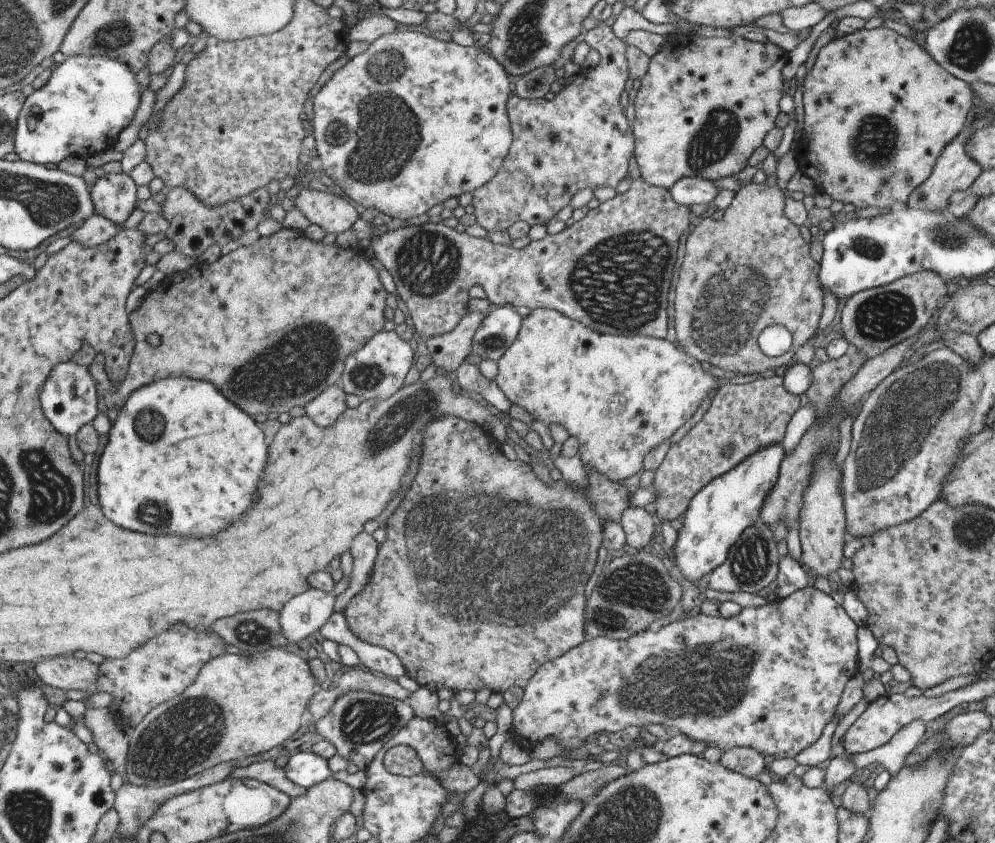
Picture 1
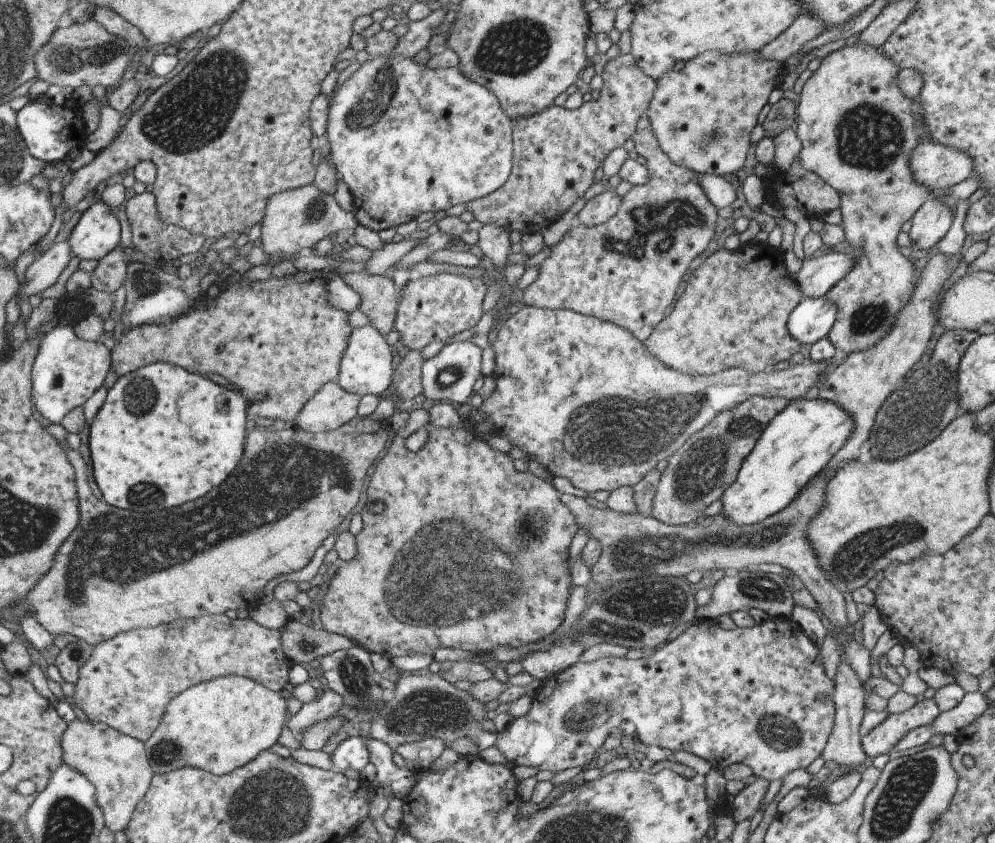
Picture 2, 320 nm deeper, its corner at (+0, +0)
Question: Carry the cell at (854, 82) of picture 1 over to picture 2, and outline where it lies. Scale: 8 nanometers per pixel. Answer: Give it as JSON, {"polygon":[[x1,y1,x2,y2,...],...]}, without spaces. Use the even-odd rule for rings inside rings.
{"polygon":[[858,43,853,44,852,46,844,46,842,49,834,51,822,58,819,67,811,73,802,86,799,104,797,104,794,130,798,134,801,143,797,159,799,159,800,165,803,165,804,169,817,174,819,178,822,178,825,184,832,188,835,197,835,206,839,208,841,215,841,227,844,232,844,240,847,240,849,246,855,248,855,250,859,252,854,258,854,263,850,266,850,269,835,284,832,284,826,293,824,293,826,300,833,303,836,308,835,320,833,321,829,332,826,334,826,337,830,340,830,343,834,346,835,350,839,352,841,357,875,344,890,329,898,312,905,308,910,300,912,288,916,283,917,277,915,274,917,274,918,264,911,264,907,261,907,258,904,258,901,253,899,253,897,245,895,244,895,237,900,232,899,228,901,228,901,224,903,224,905,220,912,218,915,211,924,203,924,201,929,200,932,193,914,181,908,166,908,158,910,157,912,150,918,144,918,137,915,134,915,126,913,124,914,115,911,113,910,108,911,99,903,96,903,93,899,90,898,83,895,80,898,72,899,68,889,61,879,48,872,48,865,44]]}

